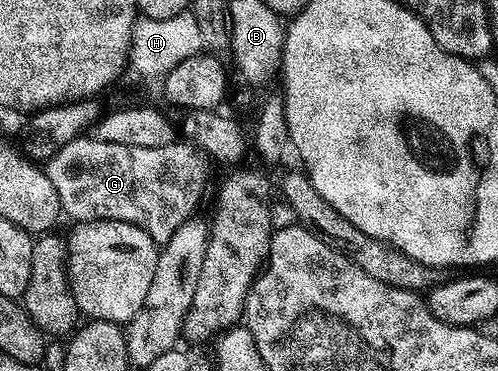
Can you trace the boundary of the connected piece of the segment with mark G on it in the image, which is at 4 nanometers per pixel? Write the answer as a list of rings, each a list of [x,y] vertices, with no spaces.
[[[83,135],[76,138],[72,143],[60,147],[60,151],[56,151],[56,155],[45,162],[44,168],[48,179],[52,179],[52,187],[56,187],[56,195],[60,195],[63,214],[67,218],[70,216],[72,219],[71,222],[123,221],[124,223],[132,223],[146,232],[153,239],[155,245],[161,247],[165,245],[168,239],[172,239],[172,235],[176,235],[176,231],[185,221],[191,220],[197,214],[194,212],[197,211],[198,204],[201,203],[202,196],[206,193],[206,180],[210,177],[210,168],[212,168],[212,165],[201,149],[197,149],[194,145],[182,139],[176,139],[173,143],[164,147],[124,147],[120,143],[98,141],[93,135]]]

